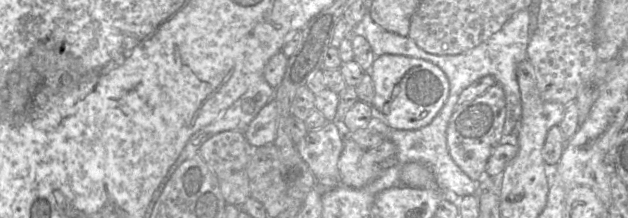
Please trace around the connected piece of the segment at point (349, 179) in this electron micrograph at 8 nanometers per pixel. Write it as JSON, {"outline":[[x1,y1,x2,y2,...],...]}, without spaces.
{"outline":[[345,132,345,145,339,158,338,169,340,171,340,183,344,186,352,188,362,188,381,174,380,166,374,161,370,150,364,149,352,139,346,138,346,132]]}

